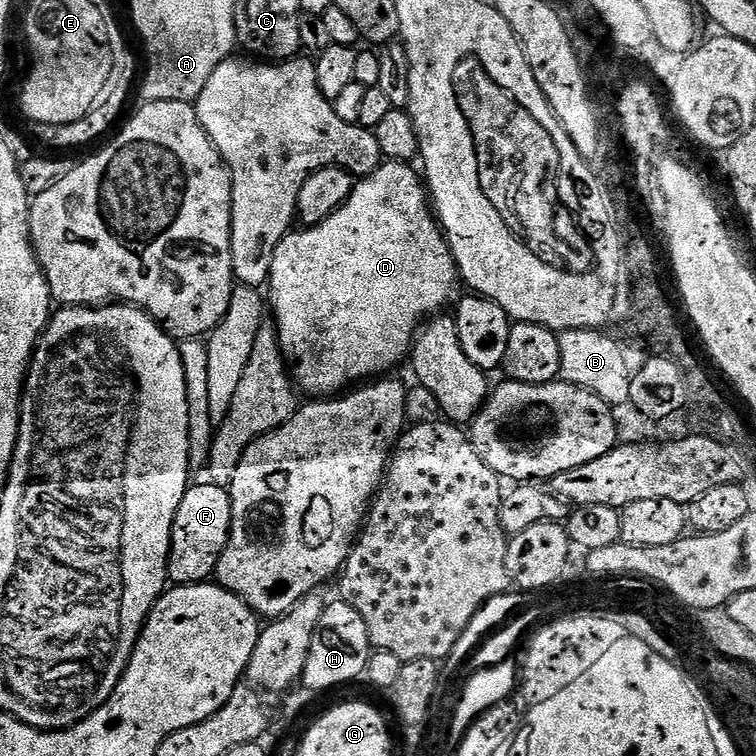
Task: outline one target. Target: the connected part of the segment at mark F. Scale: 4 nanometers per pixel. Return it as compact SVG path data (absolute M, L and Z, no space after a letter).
M211 482L193 483L178 506L178 514L174 514L172 541L168 555L168 579L173 585L202 584L211 581L216 575L216 567L222 558L222 550L226 550L232 525L232 503L227 488Z

